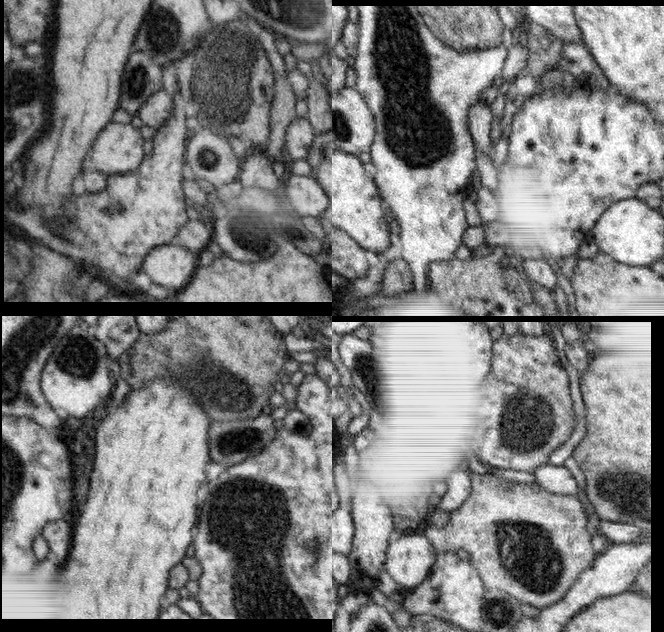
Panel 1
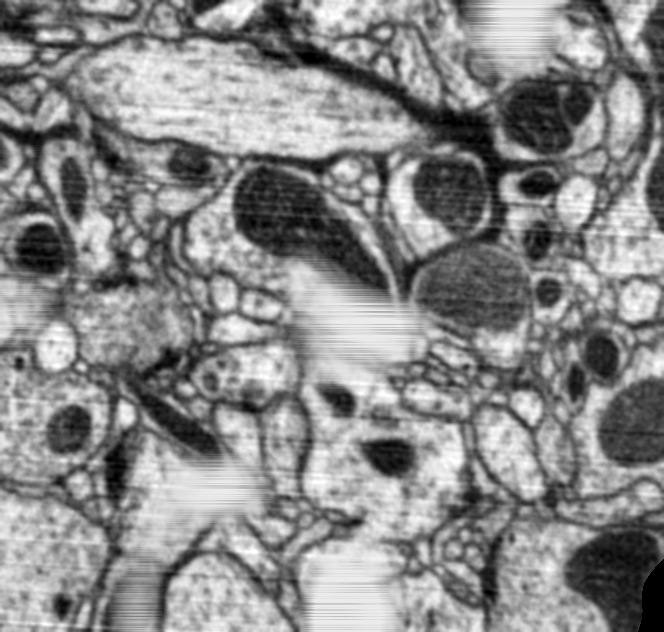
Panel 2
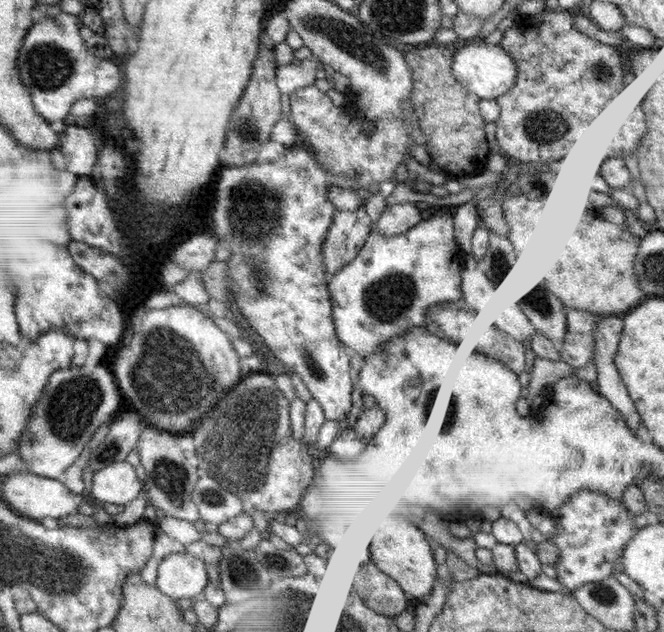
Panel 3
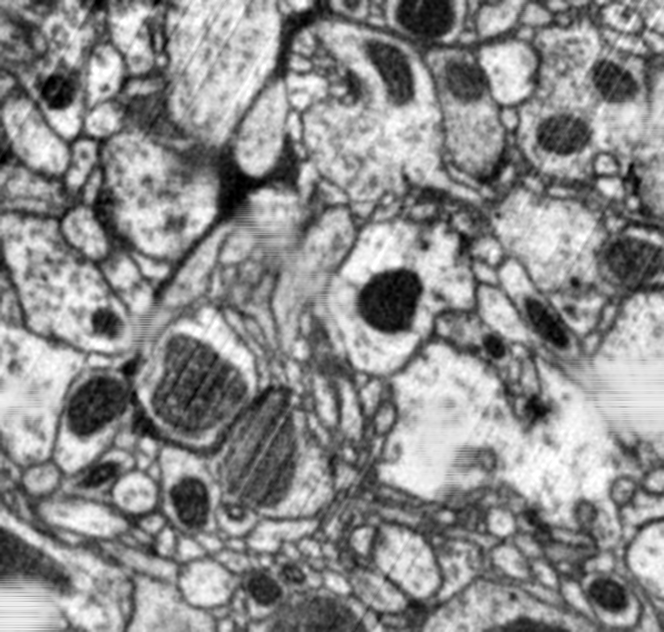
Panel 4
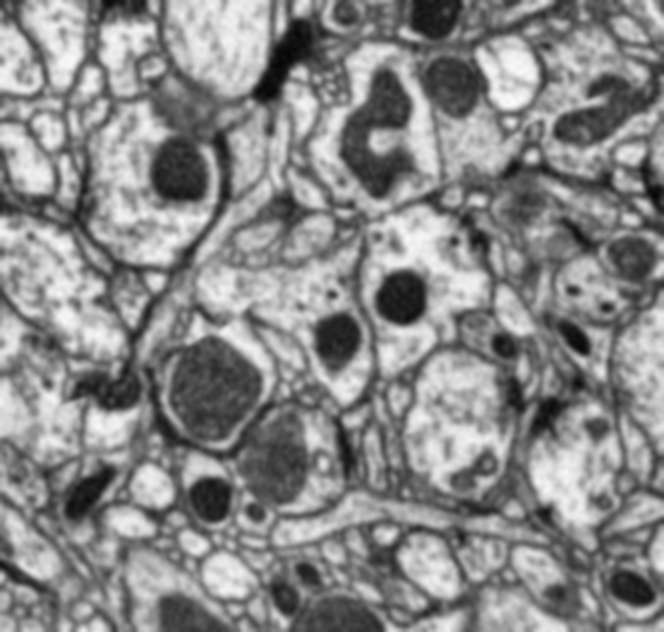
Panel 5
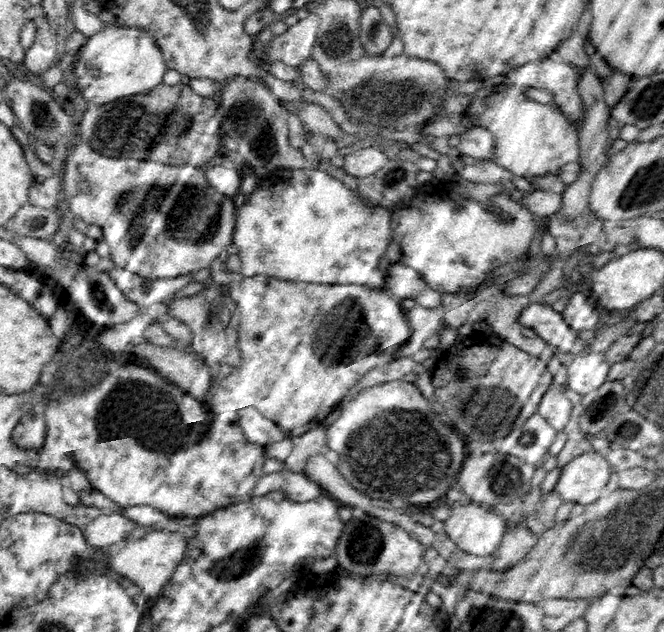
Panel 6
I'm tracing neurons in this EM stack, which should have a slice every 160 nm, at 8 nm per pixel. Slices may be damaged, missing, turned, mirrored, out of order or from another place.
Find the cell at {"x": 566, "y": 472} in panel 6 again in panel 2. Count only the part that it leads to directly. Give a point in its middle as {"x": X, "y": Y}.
{"x": 638, "y": 301}

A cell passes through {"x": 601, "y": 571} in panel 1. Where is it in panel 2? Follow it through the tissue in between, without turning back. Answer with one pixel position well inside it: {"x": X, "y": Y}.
{"x": 228, "y": 533}

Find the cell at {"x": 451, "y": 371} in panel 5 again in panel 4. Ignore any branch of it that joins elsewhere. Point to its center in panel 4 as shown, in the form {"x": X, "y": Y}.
{"x": 450, "y": 406}

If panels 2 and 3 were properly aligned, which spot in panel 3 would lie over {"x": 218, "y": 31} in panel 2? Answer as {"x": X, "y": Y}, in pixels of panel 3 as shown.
{"x": 104, "y": 82}

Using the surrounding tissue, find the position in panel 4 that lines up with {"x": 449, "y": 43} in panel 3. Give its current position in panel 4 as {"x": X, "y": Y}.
{"x": 458, "y": 48}

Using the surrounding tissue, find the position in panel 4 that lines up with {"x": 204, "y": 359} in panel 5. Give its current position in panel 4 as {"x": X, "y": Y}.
{"x": 192, "y": 365}

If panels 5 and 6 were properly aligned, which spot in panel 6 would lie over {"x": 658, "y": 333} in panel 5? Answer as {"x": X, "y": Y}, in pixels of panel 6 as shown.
{"x": 415, "y": 22}

